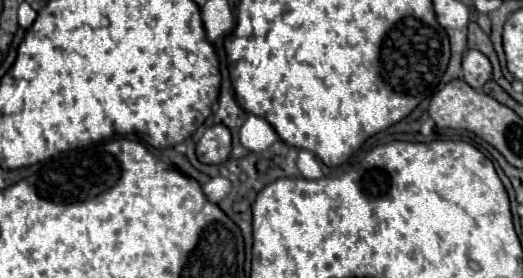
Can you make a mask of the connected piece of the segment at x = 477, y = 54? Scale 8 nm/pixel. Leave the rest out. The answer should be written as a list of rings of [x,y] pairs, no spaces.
[[[469,49],[463,57],[463,79],[477,91],[483,89],[483,85],[493,77],[491,61],[477,49]]]

